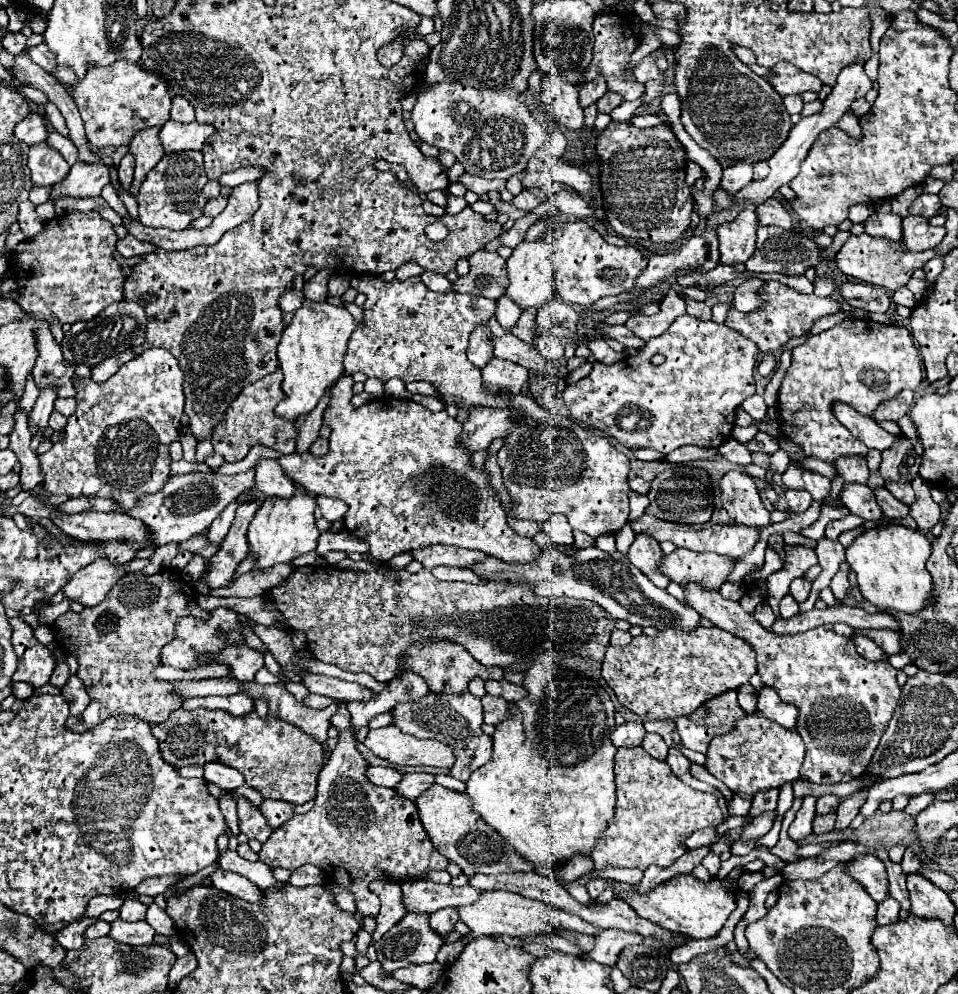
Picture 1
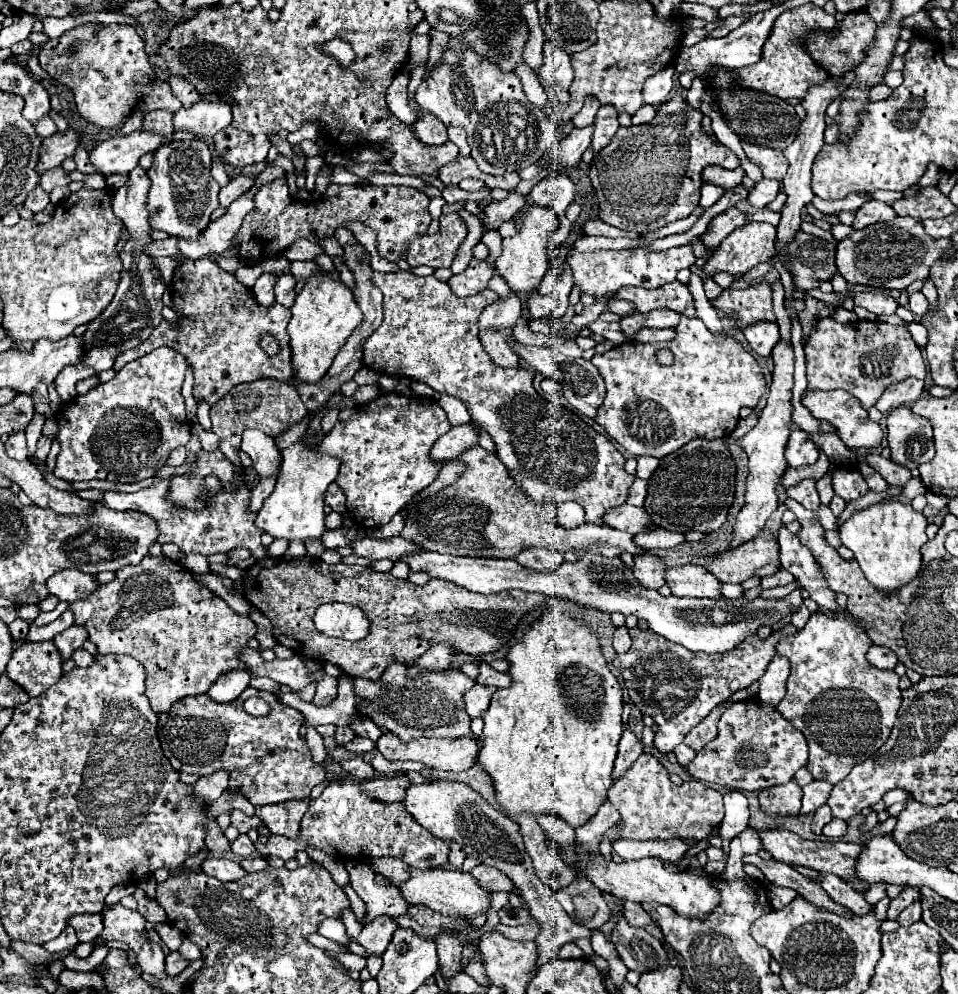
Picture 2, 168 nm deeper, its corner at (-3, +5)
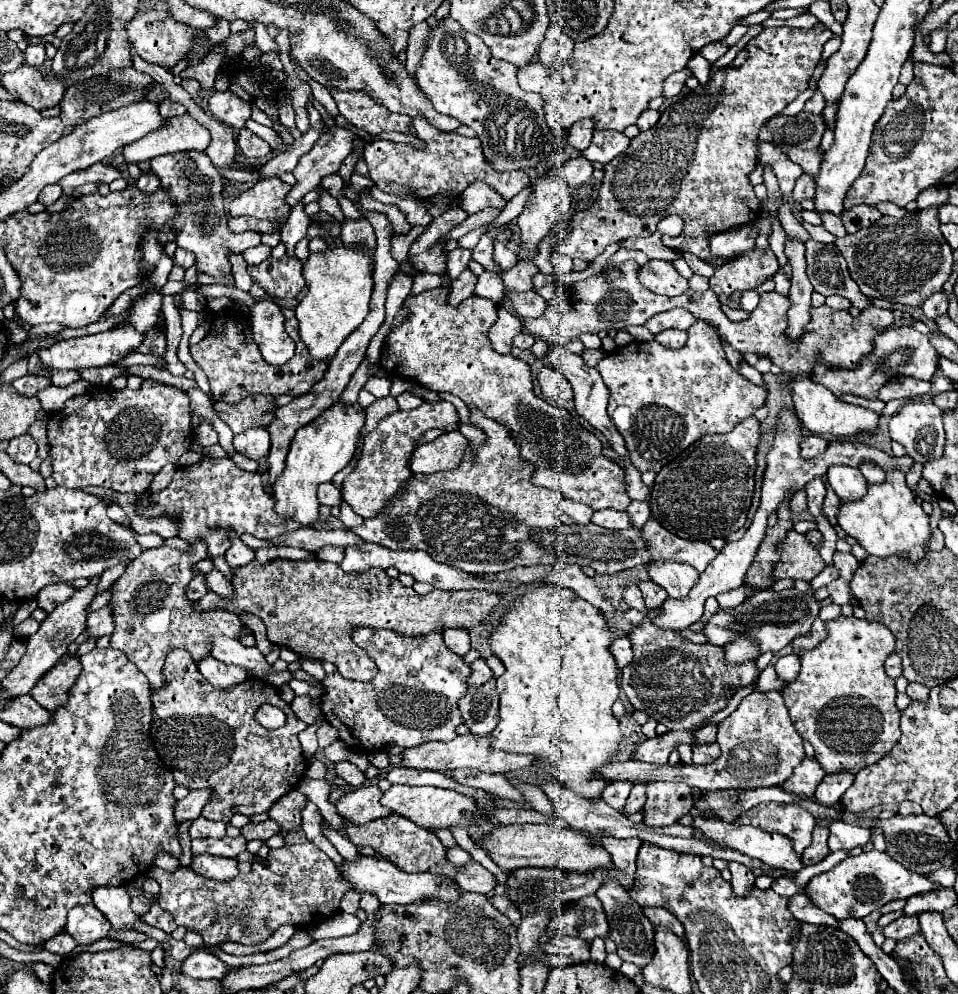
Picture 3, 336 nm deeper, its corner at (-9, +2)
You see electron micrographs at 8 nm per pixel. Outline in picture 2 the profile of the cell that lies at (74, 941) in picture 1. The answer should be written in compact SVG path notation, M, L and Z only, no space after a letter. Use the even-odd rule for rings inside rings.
M66 926L66 930L62 930L62 934L58 938L54 938L54 940L50 940L50 942L44 944L44 950L50 952L50 954L56 954L56 952L72 948L74 944L76 944L76 934L74 934L74 930L70 930Z

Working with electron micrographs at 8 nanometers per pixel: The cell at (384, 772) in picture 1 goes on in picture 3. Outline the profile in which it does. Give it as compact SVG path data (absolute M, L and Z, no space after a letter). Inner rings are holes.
M350 761L336 763L334 773L336 773L338 777L342 777L350 787L358 787L358 785L362 785L362 783L366 781L366 775L364 775L354 763L350 763Z

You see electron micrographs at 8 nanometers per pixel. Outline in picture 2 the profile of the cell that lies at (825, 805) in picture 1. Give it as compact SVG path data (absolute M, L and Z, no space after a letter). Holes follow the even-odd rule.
M826 804L820 806L820 808L816 810L816 814L814 814L814 820L812 820L812 832L814 832L816 836L820 836L820 834L822 834L822 828L824 828L830 820L832 820L830 808L828 808Z

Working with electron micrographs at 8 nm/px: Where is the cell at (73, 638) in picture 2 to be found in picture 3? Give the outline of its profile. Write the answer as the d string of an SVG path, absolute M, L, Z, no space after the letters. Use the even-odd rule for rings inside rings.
M102 607L100 611L94 611L88 615L86 621L86 639L98 639L102 635L110 635L112 633L112 611L110 607Z

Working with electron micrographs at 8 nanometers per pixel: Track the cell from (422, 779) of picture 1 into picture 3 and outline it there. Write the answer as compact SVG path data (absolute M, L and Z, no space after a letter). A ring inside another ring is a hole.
M376 783L360 785L352 791L346 791L344 797L336 801L336 809L342 817L354 821L354 823L368 823L378 817L388 817L392 811L384 805L380 805L382 791Z

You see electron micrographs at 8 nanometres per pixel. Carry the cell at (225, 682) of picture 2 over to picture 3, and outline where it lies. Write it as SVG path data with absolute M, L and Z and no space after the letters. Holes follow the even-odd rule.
M214 657L202 659L198 663L198 669L218 689L230 689L232 685L240 685L244 679L248 679L248 673L244 673L244 669L238 665L224 665Z

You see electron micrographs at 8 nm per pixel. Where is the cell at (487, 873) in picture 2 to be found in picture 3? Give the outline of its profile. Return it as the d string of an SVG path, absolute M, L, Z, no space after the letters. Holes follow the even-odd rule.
M470 863L468 867L462 867L456 875L456 883L464 889L464 891L472 891L472 893L490 893L496 887L496 877L484 869L480 863Z

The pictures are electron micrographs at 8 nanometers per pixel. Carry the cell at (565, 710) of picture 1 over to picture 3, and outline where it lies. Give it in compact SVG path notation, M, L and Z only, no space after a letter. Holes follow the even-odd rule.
M552 583L540 585L516 601L514 609L502 617L500 627L490 637L494 655L506 667L506 673L496 681L496 691L500 695L500 723L492 731L494 749L534 755L538 775L556 777L568 789L592 801L600 799L608 785L598 775L598 769L610 763L622 747L620 721L612 713L612 705L620 695L620 679L614 655L610 653L610 643L612 631L606 617L594 605L572 593L572 589Z

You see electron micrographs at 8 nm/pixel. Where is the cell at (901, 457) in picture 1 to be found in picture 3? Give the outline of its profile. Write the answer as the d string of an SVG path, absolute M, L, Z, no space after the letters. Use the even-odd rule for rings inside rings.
M906 403L896 415L892 415L888 427L890 437L906 447L906 453L914 459L914 463L926 465L928 461L942 457L942 409L938 409L934 403Z

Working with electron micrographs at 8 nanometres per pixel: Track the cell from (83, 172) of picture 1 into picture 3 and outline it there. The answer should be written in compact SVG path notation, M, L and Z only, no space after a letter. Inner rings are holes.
M188 113L184 117L172 117L164 123L164 129L156 129L156 133L148 133L140 141L132 145L124 145L122 157L130 163L150 161L152 157L178 153L178 151L204 151L210 143L210 133L202 125L198 125Z

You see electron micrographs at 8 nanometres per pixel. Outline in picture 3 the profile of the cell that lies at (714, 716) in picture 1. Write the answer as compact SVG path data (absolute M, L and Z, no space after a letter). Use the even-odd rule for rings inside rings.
M698 743L698 745L692 745L692 751L694 751L694 763L698 765L704 765L704 763L712 763L718 755L720 755L720 747L718 743Z

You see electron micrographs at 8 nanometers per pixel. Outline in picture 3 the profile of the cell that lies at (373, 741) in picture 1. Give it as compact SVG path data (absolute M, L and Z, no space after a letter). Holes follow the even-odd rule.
M474 733L468 735L458 735L456 739L448 741L448 743L440 743L440 741L432 741L432 743L424 743L418 747L408 747L400 753L402 757L402 765L404 767L414 767L414 769L430 769L430 771L454 771L454 769L478 769L482 773L506 773L512 769L522 769L522 767L530 767L534 763L532 755L514 755L514 753L506 753L506 751L496 751L492 747L492 737L480 737Z

